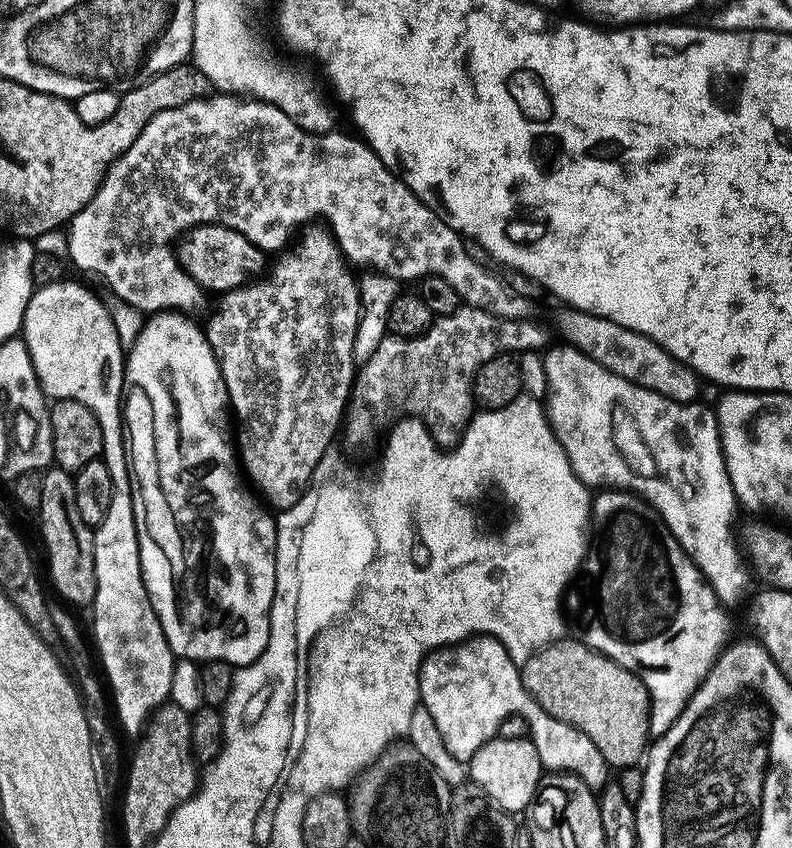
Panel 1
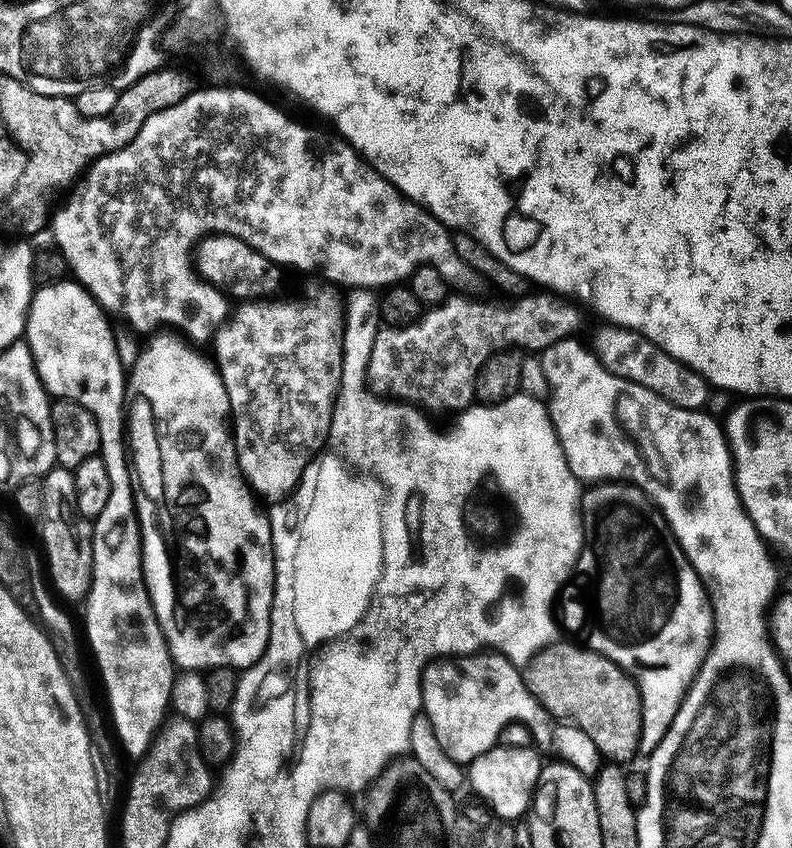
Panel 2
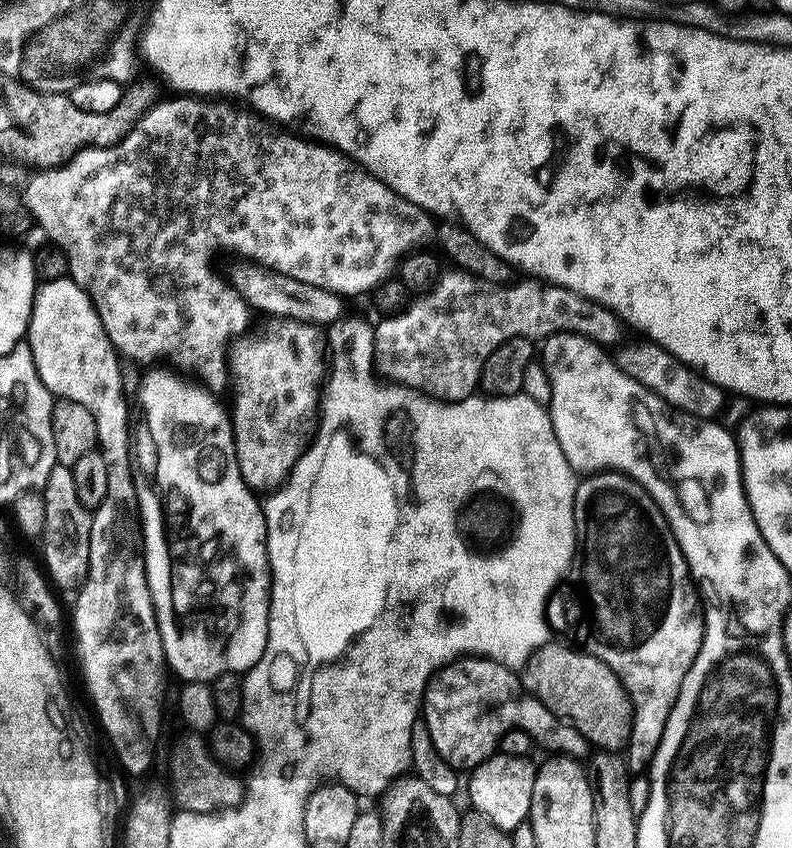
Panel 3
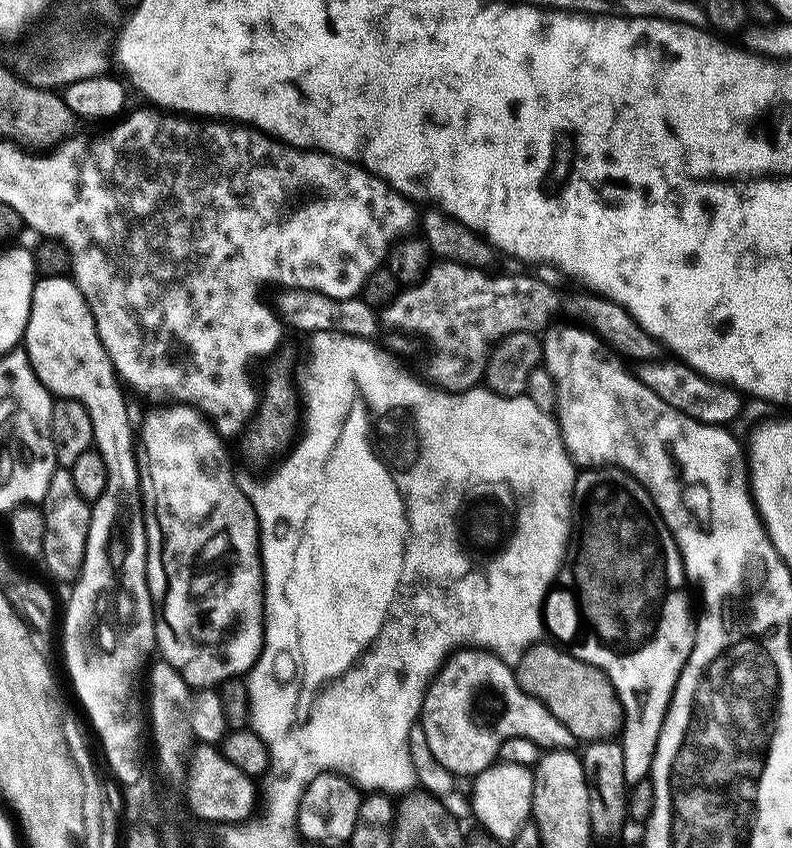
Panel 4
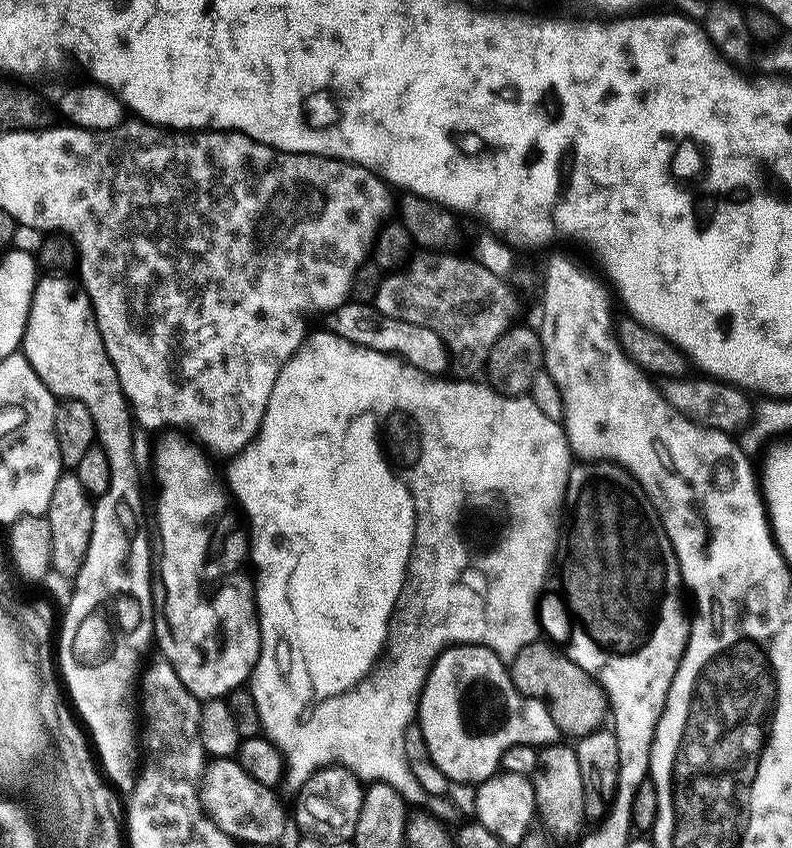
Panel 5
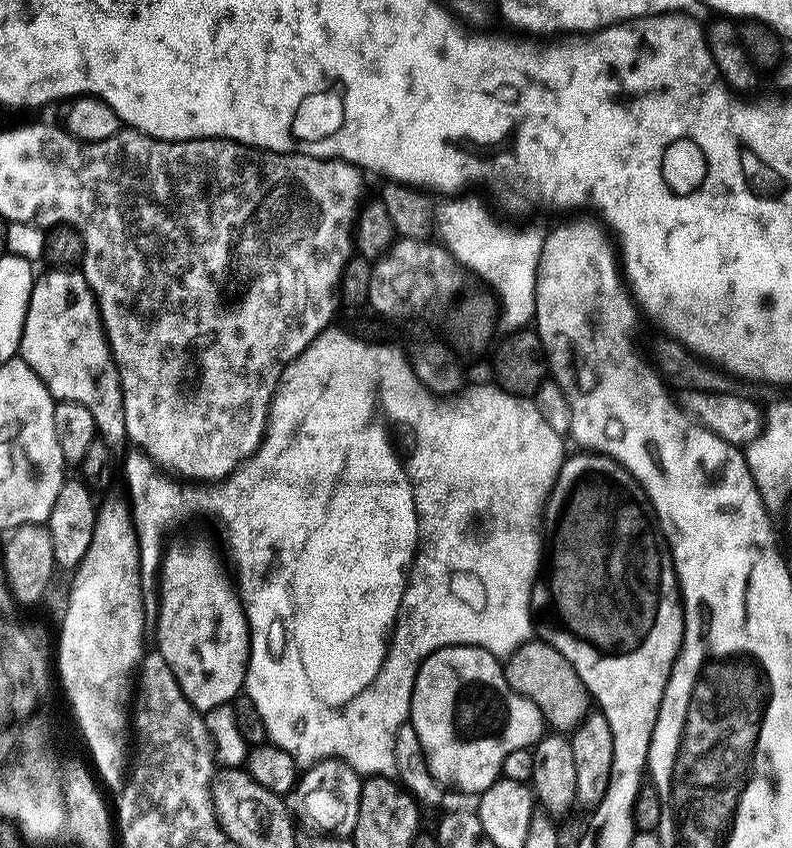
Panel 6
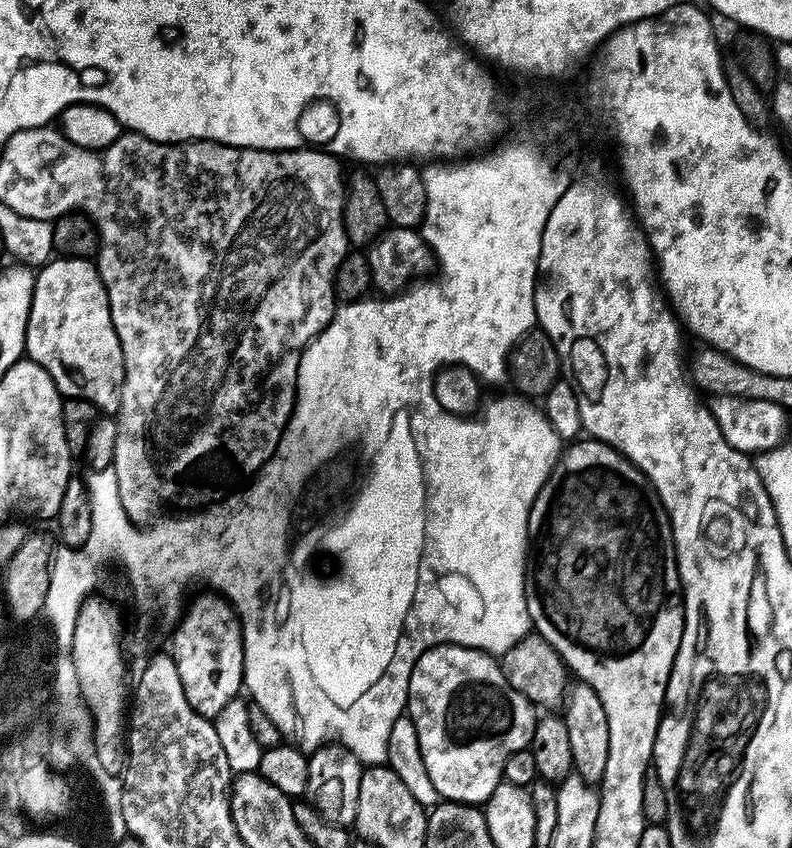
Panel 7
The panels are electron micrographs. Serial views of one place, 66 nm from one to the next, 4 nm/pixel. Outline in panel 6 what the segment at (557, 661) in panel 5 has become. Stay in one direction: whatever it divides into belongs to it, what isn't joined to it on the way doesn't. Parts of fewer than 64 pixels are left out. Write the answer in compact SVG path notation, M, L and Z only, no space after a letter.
M533 638L518 646L503 661L503 665L506 682L510 682L514 691L530 698L530 702L538 706L549 729L560 734L571 733L572 729L587 715L590 697L584 688L582 678L578 678L572 663L544 640Z

